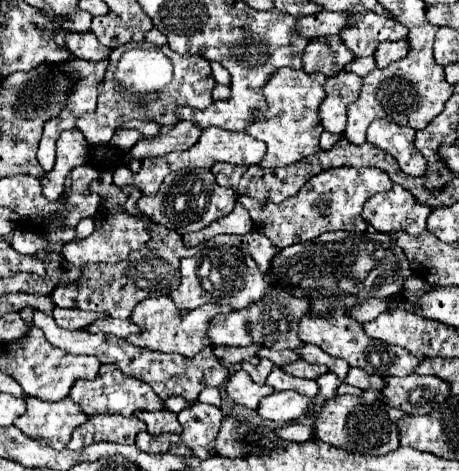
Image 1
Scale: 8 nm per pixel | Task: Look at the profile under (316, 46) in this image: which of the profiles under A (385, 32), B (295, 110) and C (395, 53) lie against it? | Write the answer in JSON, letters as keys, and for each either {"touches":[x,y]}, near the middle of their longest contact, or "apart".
{"A":{"touches":[346,45]},"B":{"touches":[314,74]},"C":"apart"}

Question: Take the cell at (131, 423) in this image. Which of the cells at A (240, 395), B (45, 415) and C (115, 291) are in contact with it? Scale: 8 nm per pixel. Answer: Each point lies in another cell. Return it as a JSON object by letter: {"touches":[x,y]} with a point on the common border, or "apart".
{"A":"apart","B":{"touches":[74,429]},"C":"apart"}

